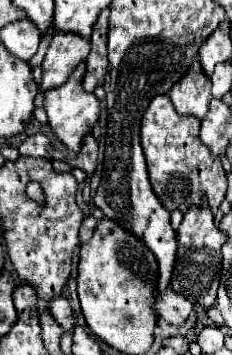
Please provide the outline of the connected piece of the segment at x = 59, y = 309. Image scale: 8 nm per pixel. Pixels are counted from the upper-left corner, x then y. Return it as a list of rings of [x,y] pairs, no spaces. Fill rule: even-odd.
[[[61,295],[52,299],[50,302],[50,313],[52,313],[52,316],[58,321],[64,331],[72,330],[74,317],[72,317],[72,308],[65,297]]]

